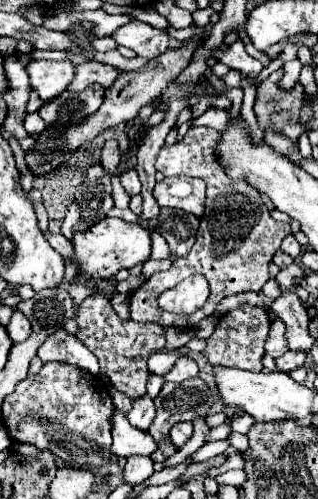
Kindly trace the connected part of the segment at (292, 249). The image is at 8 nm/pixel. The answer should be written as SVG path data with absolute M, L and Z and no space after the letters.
M288 235L284 241L282 241L282 247L280 247L284 253L288 253L290 257L298 257L300 253L302 253L302 247L300 247L300 243L294 239L294 235Z

